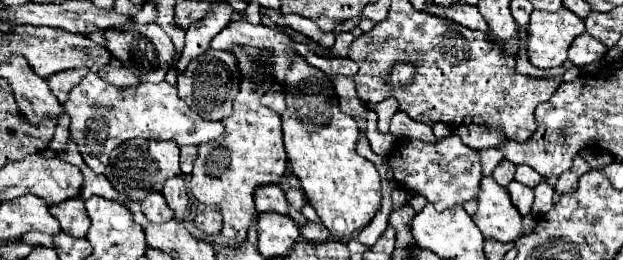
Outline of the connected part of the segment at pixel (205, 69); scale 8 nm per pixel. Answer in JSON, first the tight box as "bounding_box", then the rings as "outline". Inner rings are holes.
{"bounding_box":[179,51,241,121],"outline":[[[205,51],[197,59],[193,59],[181,73],[179,73],[179,97],[193,109],[197,115],[201,115],[207,121],[221,121],[229,117],[233,99],[239,93],[241,73],[237,73],[237,63],[233,61],[233,55],[229,51]]]}

